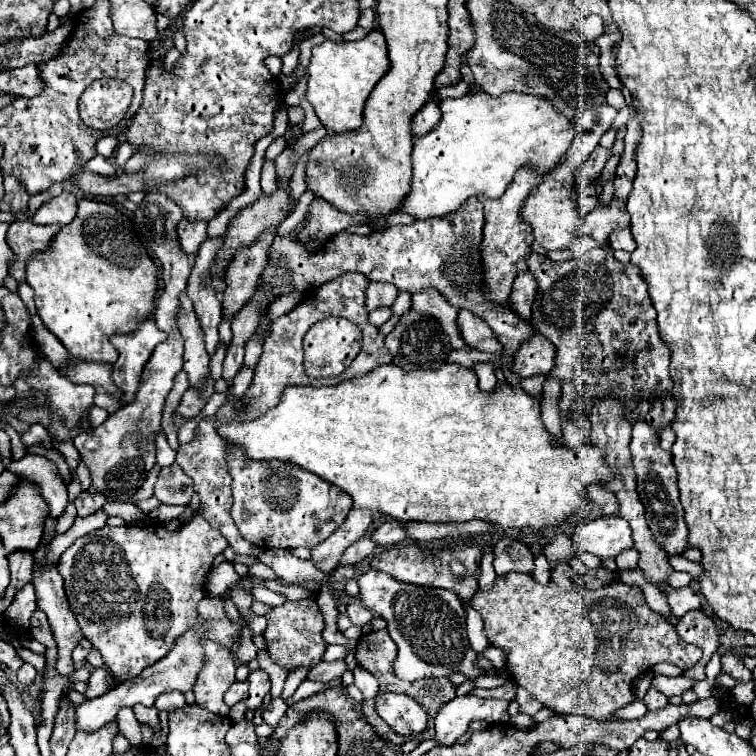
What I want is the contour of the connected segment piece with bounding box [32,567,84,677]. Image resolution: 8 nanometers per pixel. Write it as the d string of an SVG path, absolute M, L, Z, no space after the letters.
M40 567L40 569L34 569L34 581L32 583L34 583L34 589L36 589L38 607L48 615L48 621L50 621L50 627L52 627L52 633L54 633L54 639L56 639L56 645L58 645L56 669L62 677L70 677L76 671L74 661L72 661L72 651L80 643L80 639L84 639L84 635L78 627L78 621L74 619L74 613L70 611L70 605L68 605L64 587L62 587L62 577L60 577L56 567Z

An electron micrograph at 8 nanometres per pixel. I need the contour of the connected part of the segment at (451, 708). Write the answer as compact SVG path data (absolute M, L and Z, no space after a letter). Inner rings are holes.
M474 695L454 697L450 703L446 703L436 719L436 741L440 745L452 745L458 737L462 737L468 729L468 725L474 719L486 721L486 723L506 723L510 719L508 715L510 701L504 699L480 699Z

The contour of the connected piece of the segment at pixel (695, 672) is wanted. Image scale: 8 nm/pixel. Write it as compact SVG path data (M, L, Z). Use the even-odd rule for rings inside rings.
M688 611L684 617L680 617L676 631L682 640L698 645L704 651L700 663L696 663L692 669L684 671L684 677L690 677L694 681L706 679L704 667L720 646L718 627L704 611Z

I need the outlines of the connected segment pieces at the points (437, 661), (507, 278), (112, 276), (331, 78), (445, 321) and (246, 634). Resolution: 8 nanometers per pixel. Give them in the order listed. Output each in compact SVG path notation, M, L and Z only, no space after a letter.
M376 569L360 575L358 585L364 605L386 619L386 629L398 645L398 655L392 667L398 679L418 681L462 673L466 681L474 681L484 675L484 669L476 663L478 653L470 647L466 637L466 611L456 593L402 583Z
M526 167L522 171L518 171L518 175L514 177L514 181L510 183L510 187L506 189L506 193L500 199L488 199L484 195L478 197L478 201L484 205L484 239L480 245L480 253L482 253L482 269L484 269L484 283L482 287L486 289L484 297L490 299L490 303L494 305L504 305L508 301L510 289L514 279L528 271L524 259L526 255L532 253L530 245L534 243L534 235L530 231L530 227L520 219L520 209L524 199L530 195L530 191L540 185L542 177L536 177L532 173L532 167Z
M90 199L78 201L76 219L60 229L52 251L30 259L26 281L36 293L40 319L64 343L68 353L78 361L98 363L118 359L110 337L132 333L152 315L158 287L156 265L138 243L132 221L114 205Z
M372 31L368 37L360 41L346 41L346 43L324 41L322 45L312 47L306 99L312 103L318 119L326 129L334 133L358 129L362 125L364 103L374 85L386 75L388 69L390 69L390 59L382 31Z
M422 289L422 291L412 293L412 309L434 315L442 323L442 329L446 329L450 343L454 343L456 349L466 347L466 343L458 335L458 327L456 327L458 309L454 305L450 305L436 289Z
M244 627L240 635L242 635L242 639L240 639L240 647L238 647L238 651L236 651L236 657L238 657L242 663L248 663L248 661L252 661L252 659L256 657L256 653L258 653L258 649L256 649L256 645L252 643L252 637L250 637L250 635L254 635L254 633L252 633L252 629Z

